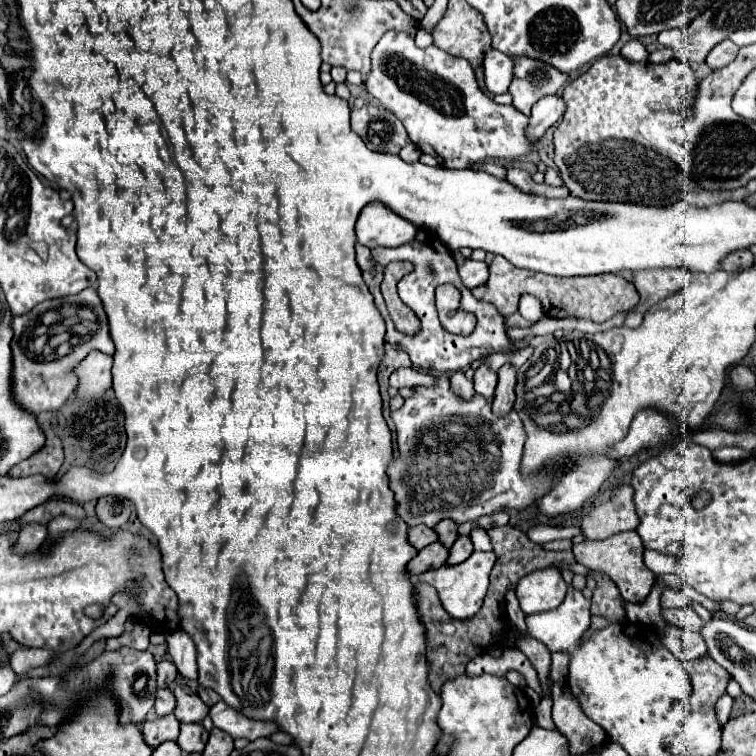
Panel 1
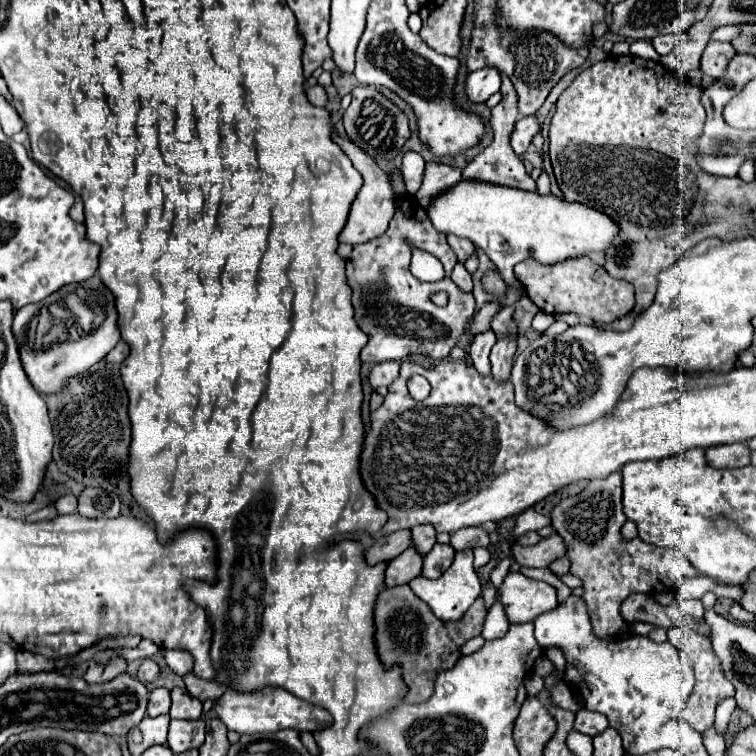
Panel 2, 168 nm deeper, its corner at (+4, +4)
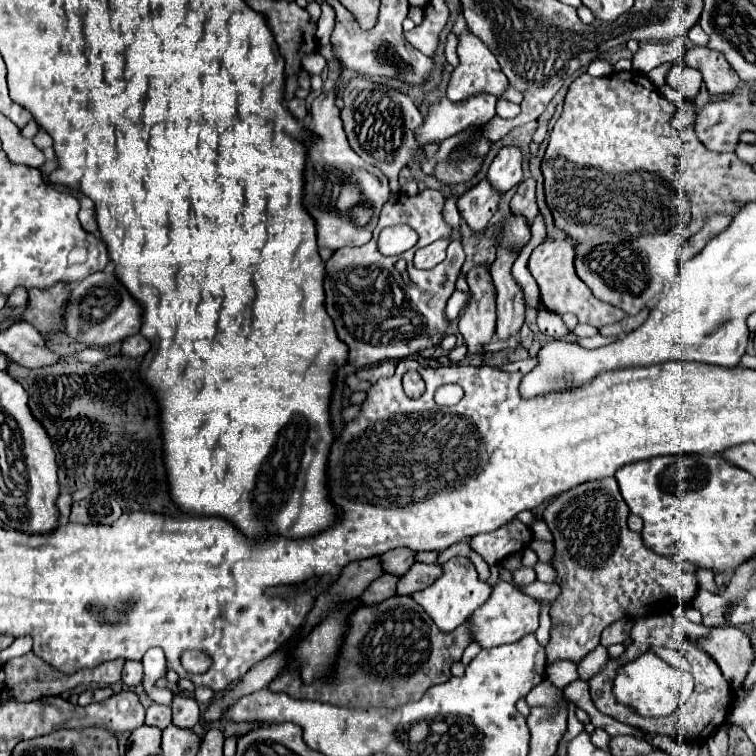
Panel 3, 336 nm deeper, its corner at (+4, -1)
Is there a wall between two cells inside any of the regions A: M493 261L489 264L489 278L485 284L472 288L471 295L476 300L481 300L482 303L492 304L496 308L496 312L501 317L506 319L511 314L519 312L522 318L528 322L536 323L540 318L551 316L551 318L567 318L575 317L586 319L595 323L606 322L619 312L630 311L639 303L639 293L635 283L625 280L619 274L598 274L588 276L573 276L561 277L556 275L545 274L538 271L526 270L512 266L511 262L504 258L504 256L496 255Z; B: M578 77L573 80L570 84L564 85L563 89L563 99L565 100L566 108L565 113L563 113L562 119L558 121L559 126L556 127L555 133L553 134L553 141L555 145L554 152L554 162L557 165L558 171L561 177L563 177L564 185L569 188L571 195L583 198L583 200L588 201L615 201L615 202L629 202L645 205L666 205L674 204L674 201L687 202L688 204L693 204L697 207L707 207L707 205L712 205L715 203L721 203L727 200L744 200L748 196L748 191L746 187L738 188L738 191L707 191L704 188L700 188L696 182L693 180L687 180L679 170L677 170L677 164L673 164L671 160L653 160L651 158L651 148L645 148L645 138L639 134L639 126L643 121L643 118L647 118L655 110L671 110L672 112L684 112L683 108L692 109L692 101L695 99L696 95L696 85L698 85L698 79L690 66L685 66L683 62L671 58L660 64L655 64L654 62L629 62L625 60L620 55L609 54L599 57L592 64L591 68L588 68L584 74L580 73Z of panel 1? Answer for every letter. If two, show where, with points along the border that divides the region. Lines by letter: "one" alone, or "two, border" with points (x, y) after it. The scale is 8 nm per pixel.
A: two, border (518, 311), (518, 301), (525, 294), (530, 294), (537, 300), (545, 313)
B: one

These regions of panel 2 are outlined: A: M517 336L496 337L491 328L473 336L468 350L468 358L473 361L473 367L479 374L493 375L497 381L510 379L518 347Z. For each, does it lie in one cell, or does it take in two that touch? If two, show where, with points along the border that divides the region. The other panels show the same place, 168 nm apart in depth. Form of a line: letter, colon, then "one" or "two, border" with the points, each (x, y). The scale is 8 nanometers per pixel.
A: two, border (497, 337), (489, 353), (491, 374)

